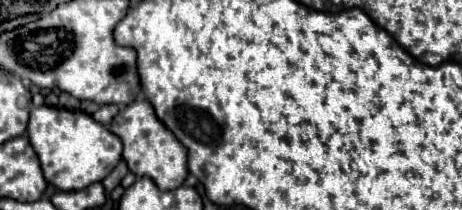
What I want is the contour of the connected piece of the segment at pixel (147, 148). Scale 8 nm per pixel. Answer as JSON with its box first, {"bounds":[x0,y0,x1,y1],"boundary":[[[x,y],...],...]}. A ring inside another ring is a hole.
{"bounds":[108,99,188,191],"boundary":[[[136,99],[126,109],[122,109],[114,121],[108,125],[124,143],[124,161],[136,177],[152,177],[156,185],[164,191],[178,189],[188,177],[188,151],[174,137],[174,133],[156,117],[154,107],[148,99]]]}

